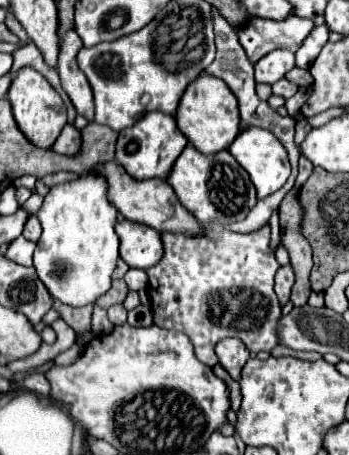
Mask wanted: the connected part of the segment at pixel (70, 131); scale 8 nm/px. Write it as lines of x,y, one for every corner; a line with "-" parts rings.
67,124
63,128
63,132
59,134
57,142
53,144
53,150
63,156
75,156
75,152
79,152
79,148
81,148
81,132
75,126

